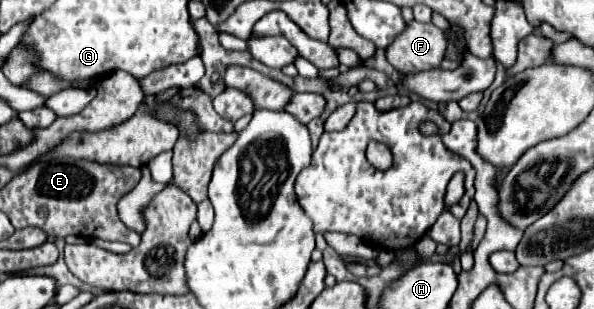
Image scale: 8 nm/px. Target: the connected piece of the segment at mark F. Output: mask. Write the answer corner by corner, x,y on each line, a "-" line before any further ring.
411,20
405,30
385,48
385,56
399,72
421,72
437,68
445,56
443,32
429,24

